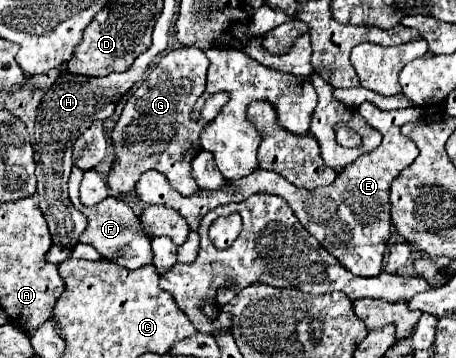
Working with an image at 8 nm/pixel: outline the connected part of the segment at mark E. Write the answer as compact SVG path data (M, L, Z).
M362 103L358 107L360 115L372 125L376 131L382 133L382 145L376 147L372 153L366 153L364 157L356 159L354 163L346 165L336 181L328 187L316 187L312 191L308 189L298 189L292 187L284 177L272 171L264 169L254 169L248 177L236 179L236 181L226 181L220 189L216 191L200 191L190 197L184 197L176 193L166 177L156 171L146 171L136 183L136 195L142 203L146 205L164 205L176 209L190 225L190 229L196 229L200 223L200 217L218 205L224 203L240 203L248 199L254 193L276 193L286 199L286 203L292 207L294 215L298 221L308 229L318 243L332 253L342 267L350 269L350 273L358 277L374 277L382 271L382 261L384 253L388 249L388 239L390 239L390 183L392 179L418 157L418 147L412 143L408 137L400 133L402 125L416 121L418 117L424 115L422 107L408 107L408 109L396 109L396 111L382 111L374 103Z

